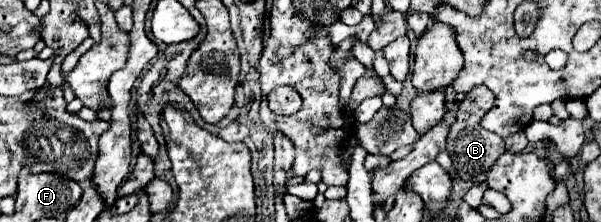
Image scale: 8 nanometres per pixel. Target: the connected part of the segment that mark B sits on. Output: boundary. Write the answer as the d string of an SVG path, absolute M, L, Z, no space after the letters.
M478 86L474 90L470 90L466 100L460 104L458 118L456 118L456 122L452 126L452 132L448 136L446 152L450 154L450 158L454 162L454 168L458 170L456 174L462 180L468 180L468 182L486 180L486 172L492 168L492 164L498 160L498 156L502 156L506 152L504 140L498 134L494 134L490 130L484 130L482 124L480 124L484 114L492 108L492 104L494 104L494 94L484 86Z

